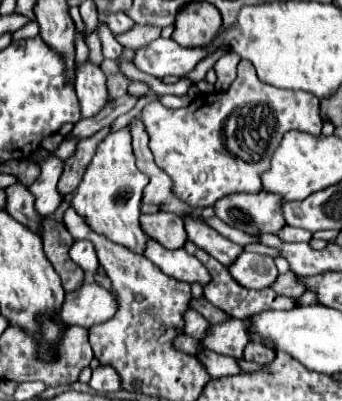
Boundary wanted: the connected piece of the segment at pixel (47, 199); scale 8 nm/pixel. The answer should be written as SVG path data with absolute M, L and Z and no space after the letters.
M48 158L48 160L40 162L42 172L28 186L28 192L36 198L34 208L36 208L36 212L40 216L54 214L60 208L60 204L62 204L62 194L56 188L60 172L62 172L62 166L64 166L64 162L58 160L58 158Z

